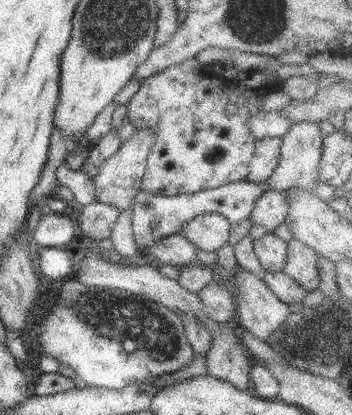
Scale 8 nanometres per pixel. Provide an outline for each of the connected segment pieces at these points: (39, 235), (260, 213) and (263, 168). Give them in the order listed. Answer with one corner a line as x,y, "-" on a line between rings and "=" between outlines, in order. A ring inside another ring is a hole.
55,212
40,217
34,234
33,238
40,244
40,247
68,249
66,244
74,244
76,236
79,236
79,231
69,217
=
270,190
256,200
254,210
250,212
249,219
256,226
264,226
269,233
282,222
288,214
288,203
286,203
286,192
=
264,138
255,142
255,153
250,162
251,173
247,180
252,183
265,182
279,165
283,138

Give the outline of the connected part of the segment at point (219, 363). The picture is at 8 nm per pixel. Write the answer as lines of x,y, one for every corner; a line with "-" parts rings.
236,321
221,323
219,333
211,340
212,346
206,352
206,374
247,390
251,384
250,362
238,344
239,326

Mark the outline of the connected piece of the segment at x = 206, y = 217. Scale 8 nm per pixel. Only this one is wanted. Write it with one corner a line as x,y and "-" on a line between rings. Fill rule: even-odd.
202,213
179,228
179,235
204,252
217,252
228,243
233,224
218,213

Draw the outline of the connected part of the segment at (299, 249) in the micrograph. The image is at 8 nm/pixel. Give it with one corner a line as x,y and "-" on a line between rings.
298,239
287,242
287,261
283,272
293,278
307,292
318,289
318,254

